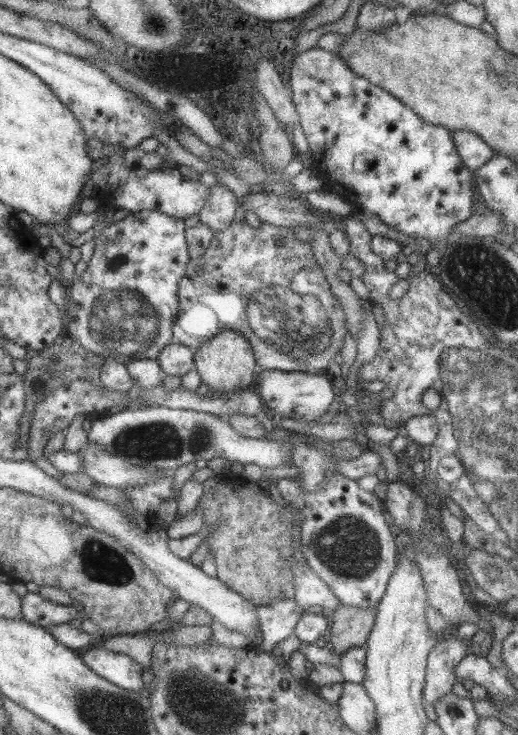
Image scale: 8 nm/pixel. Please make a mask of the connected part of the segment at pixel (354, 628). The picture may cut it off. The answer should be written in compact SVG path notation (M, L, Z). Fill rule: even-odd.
M339 605L336 612L329 615L329 642L337 656L343 651L365 644L374 623L375 609L361 609L355 606Z

